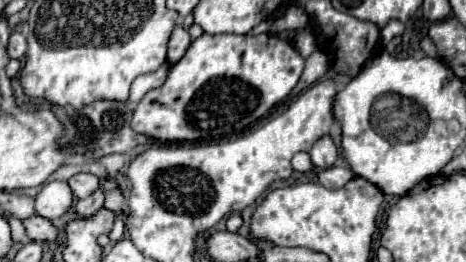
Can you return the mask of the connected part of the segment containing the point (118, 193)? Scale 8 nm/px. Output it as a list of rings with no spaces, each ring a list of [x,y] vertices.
[[[100,178],[100,188],[102,188],[104,194],[106,194],[104,206],[106,206],[110,212],[114,212],[116,216],[120,216],[122,210],[124,210],[124,206],[126,206],[122,188],[116,184],[116,180],[110,180],[110,178]]]

